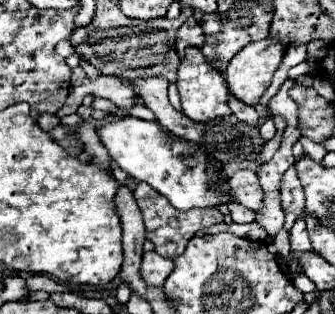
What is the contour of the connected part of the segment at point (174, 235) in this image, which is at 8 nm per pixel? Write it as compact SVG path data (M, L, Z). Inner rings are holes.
M138 183L134 197L138 201L138 207L144 215L144 225L146 225L146 239L154 243L156 253L160 253L162 257L176 257L180 255L188 241L198 233L204 231L216 223L224 221L224 215L218 209L190 209L190 211L178 211L170 205L170 201L166 201L166 197L162 197L160 193L156 193L150 185L146 183Z

